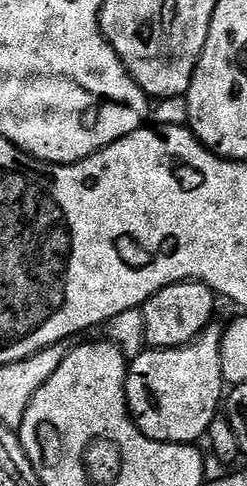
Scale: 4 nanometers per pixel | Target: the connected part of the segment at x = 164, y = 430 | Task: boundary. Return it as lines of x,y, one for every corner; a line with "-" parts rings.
211,322
195,339
194,343
186,347
164,347
162,349
148,349
142,351
137,358
130,360
125,381
127,394
127,408
131,419
145,437
162,443
198,444
206,436
209,425
217,418
221,411
221,404
225,399
225,384
221,373
221,341
223,340
222,326
218,322

